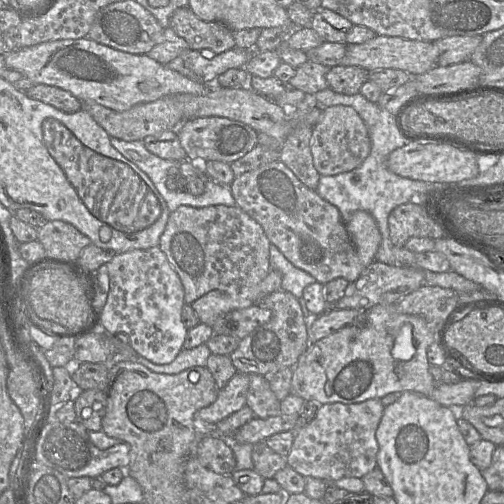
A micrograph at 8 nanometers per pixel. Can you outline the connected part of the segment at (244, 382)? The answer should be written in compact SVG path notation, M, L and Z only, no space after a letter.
M236 373L223 388L219 389L215 402L198 411L198 418L216 424L246 406L249 375Z

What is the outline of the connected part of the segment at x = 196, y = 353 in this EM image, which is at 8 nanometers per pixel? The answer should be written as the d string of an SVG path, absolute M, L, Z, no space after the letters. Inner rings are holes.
M204 343L191 349L183 348L176 358L169 364L155 364L142 356L137 356L136 359L132 361L138 362L156 373L178 374L191 367L205 367L210 355L211 351L207 344Z

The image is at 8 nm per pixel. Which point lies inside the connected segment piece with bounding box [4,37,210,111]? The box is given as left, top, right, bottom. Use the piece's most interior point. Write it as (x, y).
(90, 71)

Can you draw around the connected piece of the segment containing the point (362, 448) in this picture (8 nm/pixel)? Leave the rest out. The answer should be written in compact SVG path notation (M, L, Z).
M380 399L360 403L322 404L314 419L295 432L287 466L304 477L315 477L333 483L344 477L364 477L377 467L379 450L376 430L385 406Z

